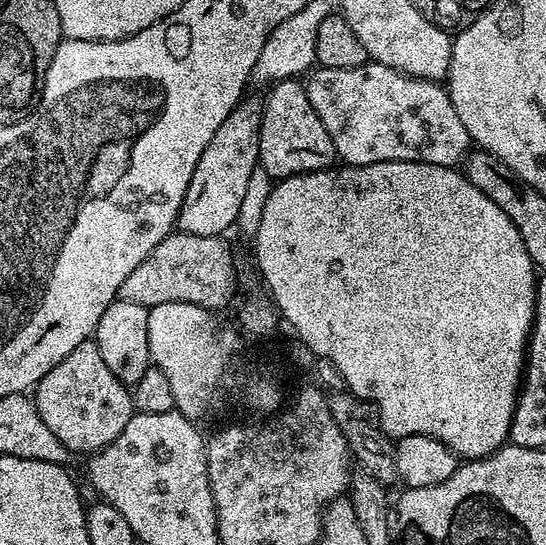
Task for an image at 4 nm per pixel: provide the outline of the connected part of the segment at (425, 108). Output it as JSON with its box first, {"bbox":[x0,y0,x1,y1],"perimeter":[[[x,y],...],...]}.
{"bbox":[305,62,473,168],"perimeter":[[[368,62],[361,66],[353,66],[349,70],[333,70],[332,68],[316,67],[314,71],[306,77],[305,87],[309,94],[309,102],[313,102],[313,110],[317,110],[317,118],[325,122],[325,130],[329,130],[329,138],[333,138],[335,155],[344,165],[354,166],[356,164],[372,164],[373,162],[425,162],[433,166],[445,166],[455,168],[466,161],[473,145],[469,134],[465,130],[461,118],[457,118],[457,110],[453,110],[453,102],[449,98],[446,87],[442,83],[433,80],[418,80],[412,76],[406,76],[403,72],[398,72],[396,68],[390,68],[384,64]]]}

